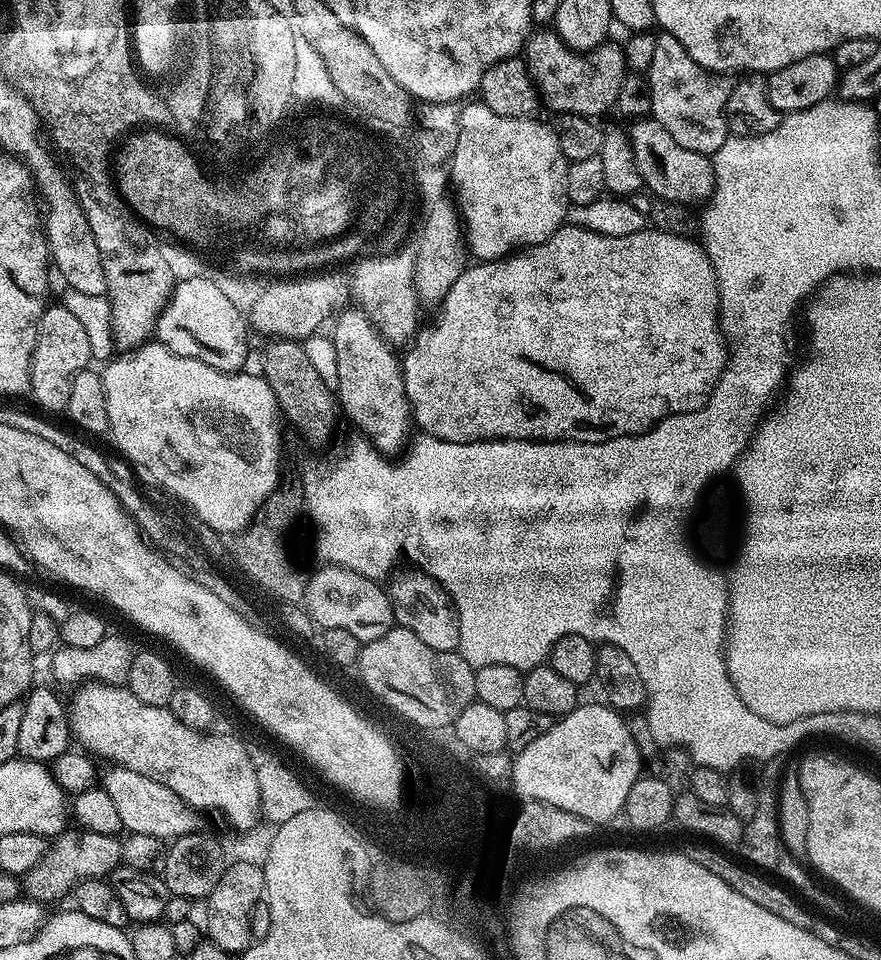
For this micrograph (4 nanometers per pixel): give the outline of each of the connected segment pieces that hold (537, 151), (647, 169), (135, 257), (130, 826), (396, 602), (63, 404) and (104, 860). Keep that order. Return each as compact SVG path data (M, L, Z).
M482 102L475 103L465 103L460 109L458 131L454 136L456 145L453 146L452 144L450 148L450 180L452 176L452 182L456 186L457 192L457 196L455 195L454 198L462 215L463 229L466 231L466 244L469 244L473 254L476 256L474 258L483 262L486 260L498 260L514 251L541 244L550 239L562 227L570 207L566 198L566 170L570 162L562 154L562 146L558 146L555 127L548 125L547 128L546 125L539 124L539 119L536 118L510 118L502 114L494 114L494 110L490 110Z
M655 118L637 119L631 126L633 128L627 129L628 140L633 146L634 162L644 180L643 187L647 191L652 191L654 195L661 196L664 200L673 200L676 204L692 204L695 200L702 202L711 195L716 179L709 157L694 150L686 150L686 146L678 146L678 142L670 138L670 130L666 130L666 126L659 124Z
M90 194L80 196L80 204L84 208L86 222L94 234L94 242L98 245L98 254L102 258L102 270L106 274L106 297L111 308L111 338L115 347L120 350L135 350L155 333L156 319L168 305L168 297L172 295L174 279L172 268L164 257L161 241L158 241L139 219L128 214L110 214Z
M115 767L103 777L102 786L110 794L110 798L117 807L118 816L123 822L123 829L138 834L148 834L163 840L173 840L186 834L196 833L205 829L203 813L192 808L188 803L169 787L162 786L160 782L146 778L145 775L136 774L129 768Z
M423 570L413 572L416 572L413 576L408 572L400 572L387 581L386 591L392 603L395 623L399 627L413 631L415 637L430 646L432 650L457 651L460 646L460 619L456 617L456 606L451 596L427 572Z
M60 302L45 307L36 327L36 345L32 351L30 370L30 396L36 399L35 407L48 412L67 413L70 402L70 386L74 382L74 374L89 367L93 363L89 335L73 314L70 314Z
M65 830L51 841L47 854L34 866L34 870L27 877L26 888L37 897L52 892L56 900L67 897L72 889L87 880L103 881L111 877L112 871L121 867L120 840L106 834L94 834L83 830Z

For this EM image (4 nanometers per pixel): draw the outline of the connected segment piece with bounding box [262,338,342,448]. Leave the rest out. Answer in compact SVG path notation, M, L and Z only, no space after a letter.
M293 338L273 339L262 355L262 375L264 381L274 390L283 419L296 427L296 432L312 448L320 448L332 440L336 432L336 419L341 419L337 393L330 387L329 381L310 362L303 343Z

